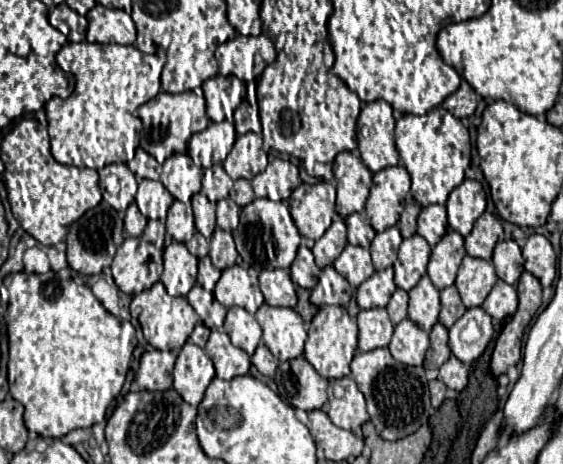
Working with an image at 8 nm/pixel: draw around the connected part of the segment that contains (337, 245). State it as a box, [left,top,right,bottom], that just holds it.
[313,215,347,267]

